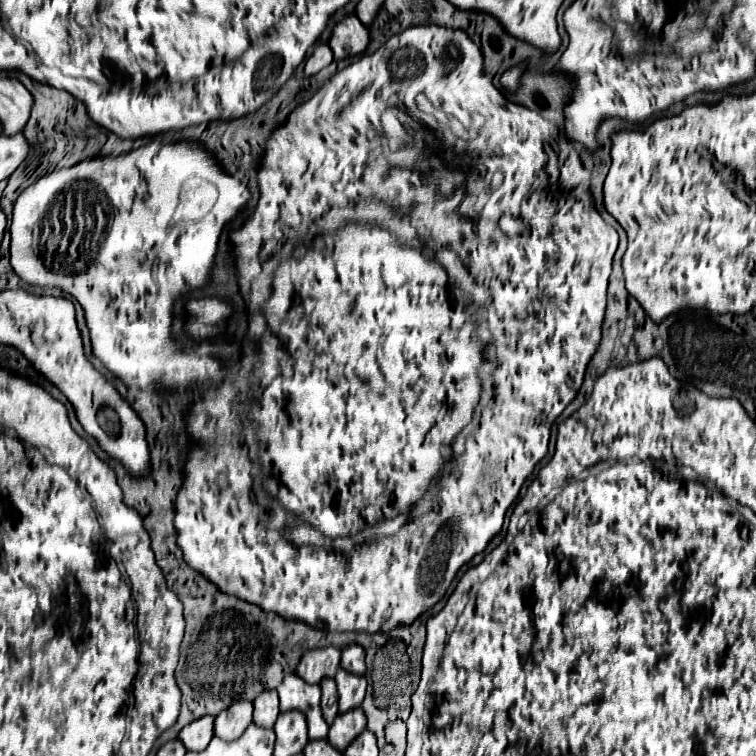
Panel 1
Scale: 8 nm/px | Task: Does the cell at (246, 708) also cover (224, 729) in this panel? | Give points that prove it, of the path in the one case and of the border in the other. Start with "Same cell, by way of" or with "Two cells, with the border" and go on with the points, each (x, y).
Same cell, by way of (234, 720)

